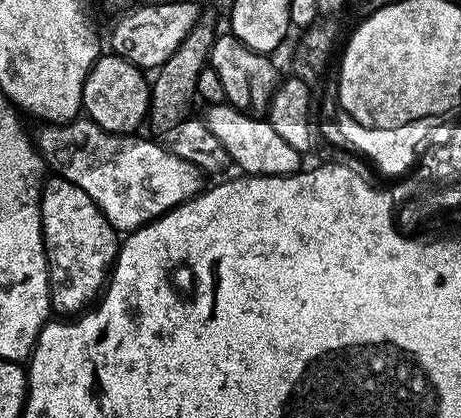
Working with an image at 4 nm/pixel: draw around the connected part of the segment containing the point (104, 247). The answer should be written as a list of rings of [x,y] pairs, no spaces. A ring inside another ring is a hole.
[[[49,177],[44,180],[39,191],[41,205],[41,237],[45,241],[45,260],[49,263],[49,302],[54,312],[65,317],[73,317],[86,310],[102,294],[117,259],[119,232],[107,221],[100,211],[79,189],[79,185],[71,185],[71,181],[60,177]]]

